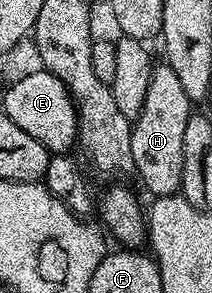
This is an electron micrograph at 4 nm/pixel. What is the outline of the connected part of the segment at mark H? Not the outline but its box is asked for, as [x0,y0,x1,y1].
[130,63,194,198]

